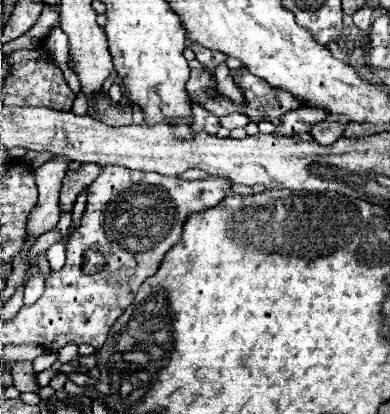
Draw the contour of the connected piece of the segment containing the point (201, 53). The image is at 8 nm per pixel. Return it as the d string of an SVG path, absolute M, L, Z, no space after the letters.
M192 44L190 48L194 50L194 54L196 54L198 62L206 66L206 70L208 70L208 72L214 72L214 70L216 70L216 66L218 66L220 62L224 62L224 60L226 60L226 56L222 56L220 52L206 50L206 48L202 48L200 44Z

